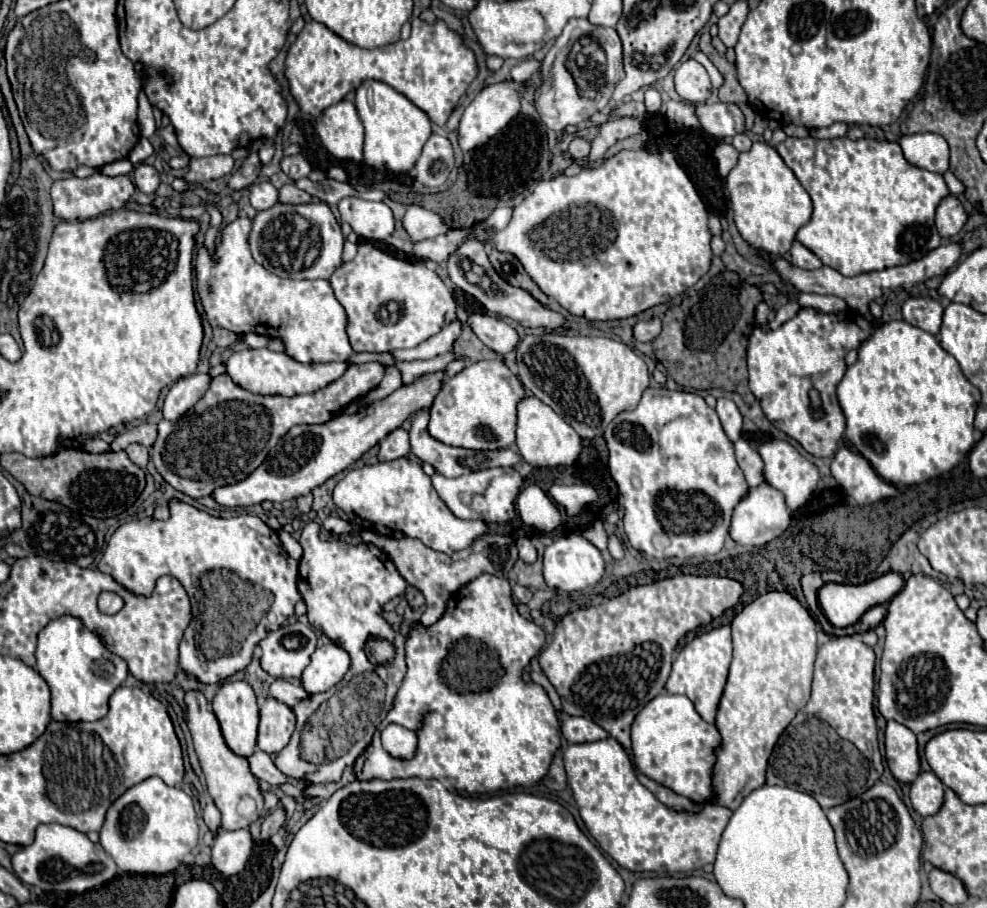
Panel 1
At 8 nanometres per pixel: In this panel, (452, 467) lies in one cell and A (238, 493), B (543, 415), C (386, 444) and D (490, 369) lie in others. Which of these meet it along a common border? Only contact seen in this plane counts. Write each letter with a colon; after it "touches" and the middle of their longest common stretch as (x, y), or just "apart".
A: touches (420, 409)
B: touches (518, 452)
C: touches (409, 443)
D: touches (458, 446)

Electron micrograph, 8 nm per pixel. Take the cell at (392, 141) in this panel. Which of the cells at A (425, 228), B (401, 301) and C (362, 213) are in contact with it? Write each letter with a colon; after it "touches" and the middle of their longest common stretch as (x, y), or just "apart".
A: apart
B: apart
C: apart

